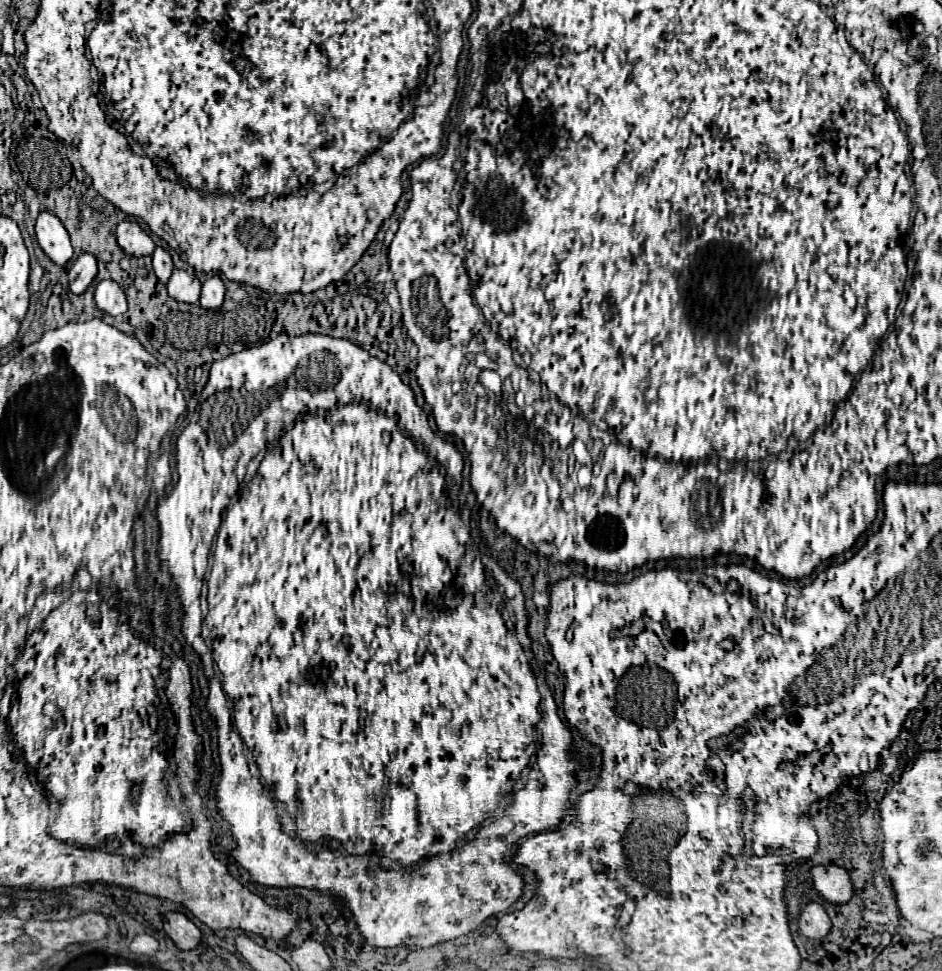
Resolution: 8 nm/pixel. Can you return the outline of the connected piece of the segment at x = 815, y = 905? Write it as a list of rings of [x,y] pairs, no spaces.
[[[808,902],[800,912],[800,932],[808,938],[824,938],[832,924],[820,902]]]

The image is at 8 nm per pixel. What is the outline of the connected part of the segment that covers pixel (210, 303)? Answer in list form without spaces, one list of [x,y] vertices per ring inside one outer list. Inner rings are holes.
[[[212,276],[208,282],[202,284],[202,294],[200,294],[200,306],[216,310],[224,302],[224,284],[220,276]]]

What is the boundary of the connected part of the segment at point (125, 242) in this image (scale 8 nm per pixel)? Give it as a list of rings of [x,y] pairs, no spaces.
[[[120,222],[116,228],[118,246],[130,256],[150,256],[156,248],[152,238],[138,226],[138,222]]]

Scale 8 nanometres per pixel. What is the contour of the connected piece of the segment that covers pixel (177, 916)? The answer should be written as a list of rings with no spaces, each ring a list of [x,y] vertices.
[[[168,912],[164,918],[164,932],[180,950],[192,950],[200,944],[200,930],[182,912]]]

